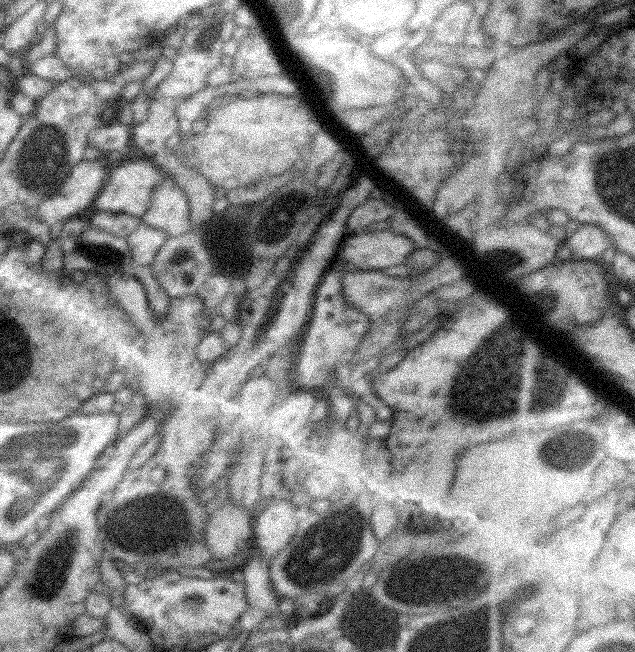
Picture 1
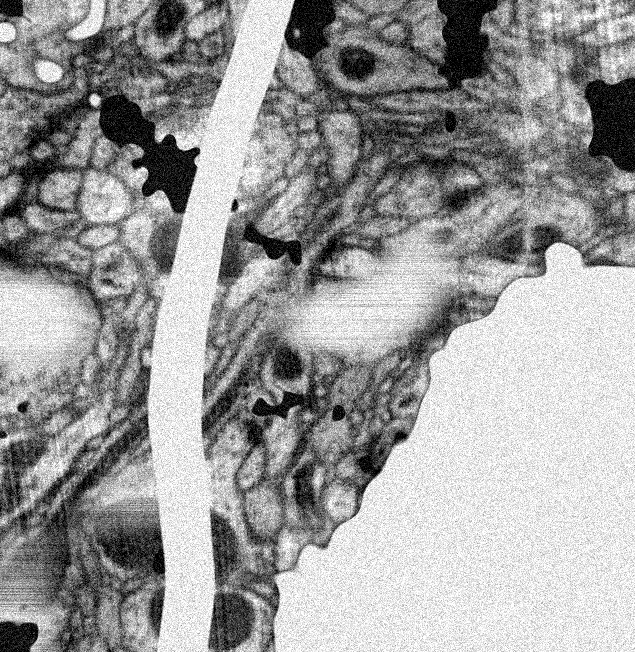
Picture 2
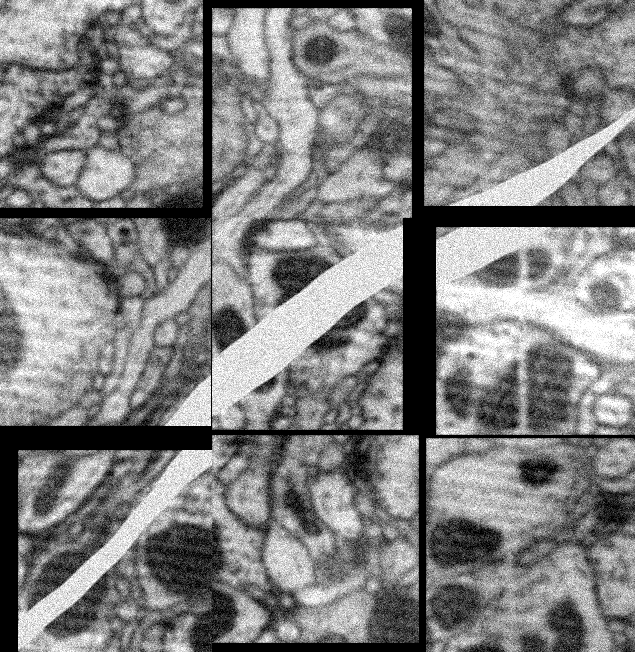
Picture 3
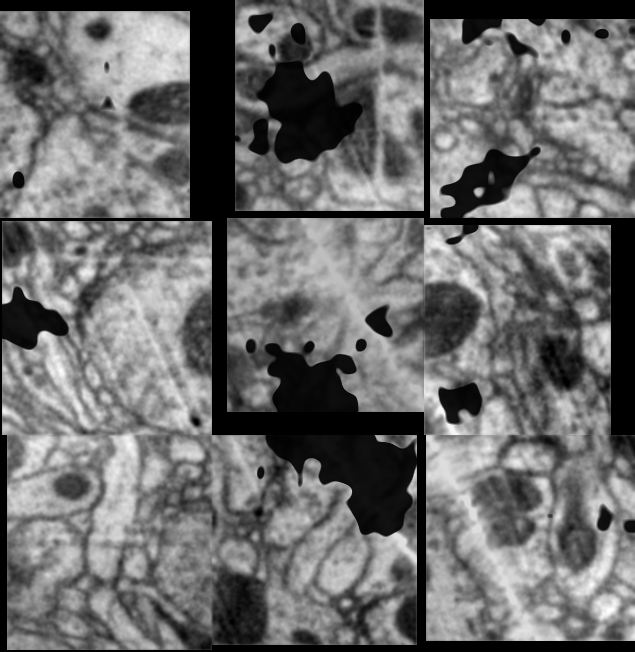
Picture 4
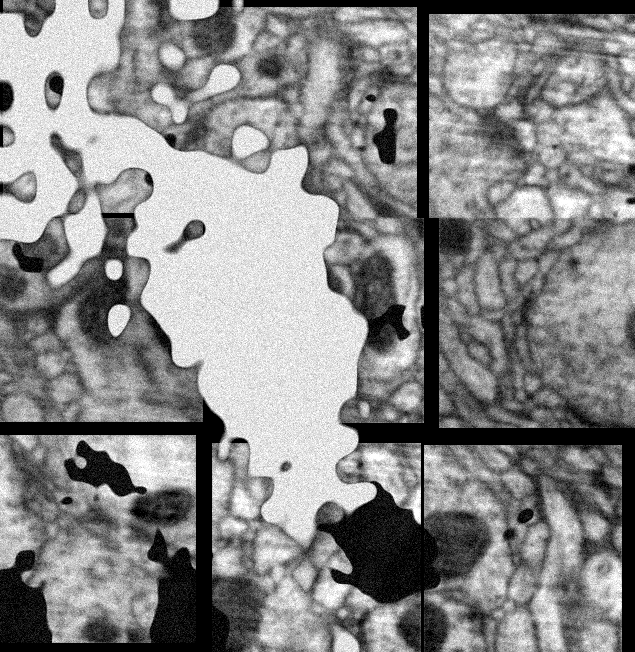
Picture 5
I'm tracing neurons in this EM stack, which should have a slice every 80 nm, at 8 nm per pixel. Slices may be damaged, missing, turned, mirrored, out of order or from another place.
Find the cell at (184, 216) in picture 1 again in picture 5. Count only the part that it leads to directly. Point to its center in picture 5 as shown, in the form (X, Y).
(529, 211)

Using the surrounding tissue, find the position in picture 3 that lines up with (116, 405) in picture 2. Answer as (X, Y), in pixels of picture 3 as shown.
(134, 390)

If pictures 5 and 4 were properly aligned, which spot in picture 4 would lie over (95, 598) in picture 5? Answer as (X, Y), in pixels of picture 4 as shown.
(94, 192)

